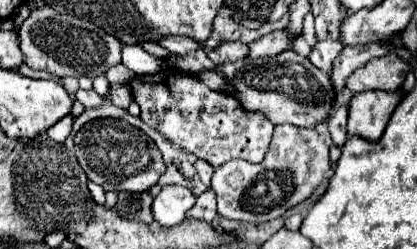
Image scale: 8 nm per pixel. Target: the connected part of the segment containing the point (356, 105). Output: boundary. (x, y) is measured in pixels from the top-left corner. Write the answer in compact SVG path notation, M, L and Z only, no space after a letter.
M365 91L353 95L349 101L349 135L377 143L387 127L391 113L401 99L401 91L389 95L385 91Z

